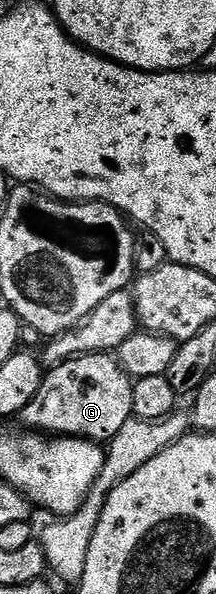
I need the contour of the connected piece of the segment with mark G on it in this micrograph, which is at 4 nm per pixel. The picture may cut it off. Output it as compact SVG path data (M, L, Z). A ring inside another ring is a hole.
M111 352L77 355L45 372L38 395L18 414L18 421L24 424L21 426L45 435L84 437L88 441L107 443L122 431L122 423L134 415L133 384L133 378Z

